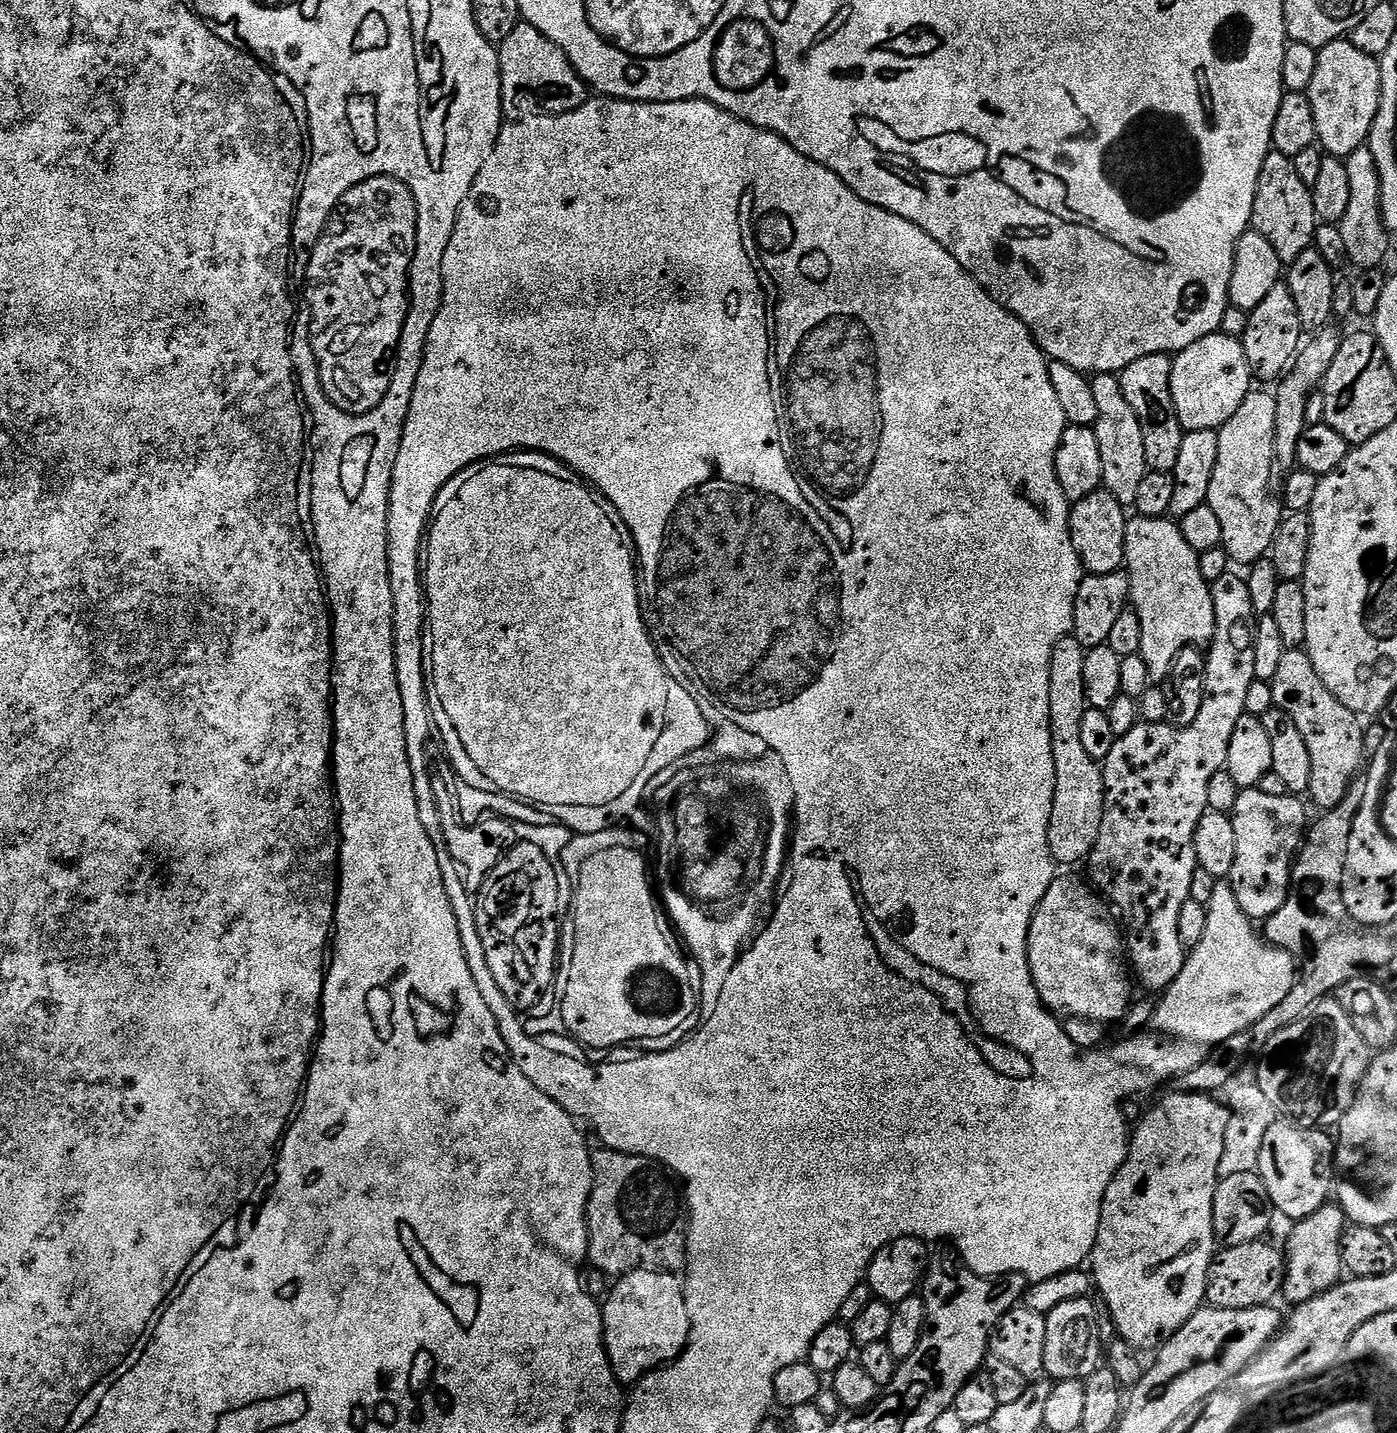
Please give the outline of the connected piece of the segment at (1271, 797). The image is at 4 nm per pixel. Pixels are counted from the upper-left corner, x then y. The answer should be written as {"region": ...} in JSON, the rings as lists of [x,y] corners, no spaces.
{"region":[[[1258,786],[1245,788],[1239,793],[1237,804],[1230,813],[1238,841],[1238,855],[1234,858],[1230,883],[1234,898],[1238,898],[1238,906],[1253,922],[1267,922],[1273,914],[1282,910],[1288,900],[1292,865],[1306,836],[1304,804],[1300,800],[1303,799],[1292,794],[1262,794]]]}

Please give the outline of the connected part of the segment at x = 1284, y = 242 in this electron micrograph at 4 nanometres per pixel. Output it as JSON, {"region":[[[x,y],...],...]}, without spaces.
{"region":[[[1275,150],[1269,152],[1266,162],[1262,162],[1262,174],[1254,194],[1251,231],[1262,234],[1262,238],[1274,246],[1274,254],[1278,254],[1281,265],[1290,266],[1298,254],[1313,247],[1317,225],[1312,189],[1306,186],[1306,182],[1302,182],[1302,178],[1298,178],[1292,157]]]}

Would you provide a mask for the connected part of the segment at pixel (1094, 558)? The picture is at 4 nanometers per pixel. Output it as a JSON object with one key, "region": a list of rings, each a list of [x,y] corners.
{"region":[[[1097,490],[1086,494],[1086,498],[1075,501],[1071,505],[1068,514],[1068,525],[1074,542],[1074,550],[1078,554],[1080,565],[1084,568],[1085,573],[1097,576],[1098,574],[1119,572],[1125,567],[1124,547],[1126,546],[1126,530],[1128,529],[1129,517],[1124,516],[1124,512],[1126,512],[1125,505],[1120,504],[1118,498],[1114,498],[1114,494],[1110,494],[1107,490]]]}

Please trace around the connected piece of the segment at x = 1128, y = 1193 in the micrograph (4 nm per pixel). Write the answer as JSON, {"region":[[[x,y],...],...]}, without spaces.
{"region":[[[1173,1091],[1173,1096],[1160,1100],[1140,1120],[1140,1125],[1130,1136],[1128,1145],[1128,1157],[1124,1159],[1124,1165],[1114,1174],[1110,1186],[1106,1190],[1103,1202],[1100,1203],[1100,1229],[1096,1245],[1090,1257],[1090,1275],[1094,1281],[1095,1291],[1100,1291],[1103,1303],[1116,1323],[1116,1335],[1125,1340],[1131,1348],[1143,1350],[1143,1348],[1159,1349],[1160,1345],[1173,1336],[1182,1325],[1198,1311],[1205,1307],[1208,1295],[1208,1271],[1212,1265],[1212,1257],[1218,1251],[1214,1226],[1212,1225],[1212,1211],[1214,1210],[1214,1194],[1216,1186],[1221,1179],[1220,1163],[1222,1162],[1222,1150],[1226,1146],[1226,1126],[1228,1125],[1229,1111],[1223,1103],[1211,1100],[1211,1095],[1204,1092]]]}

